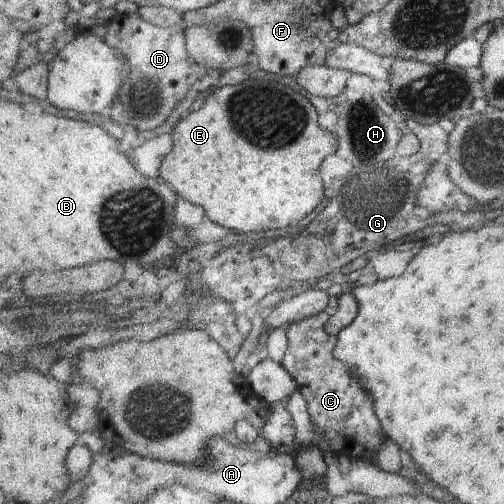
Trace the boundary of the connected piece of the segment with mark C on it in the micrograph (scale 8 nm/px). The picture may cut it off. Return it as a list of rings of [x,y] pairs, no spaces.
[[[323,311],[288,325],[289,348],[282,365],[293,376],[307,401],[315,432],[329,442],[335,456],[373,462],[388,437],[362,382],[351,374],[350,366],[335,358],[334,350],[339,337],[327,334],[326,324],[330,321],[330,315],[330,311]]]

